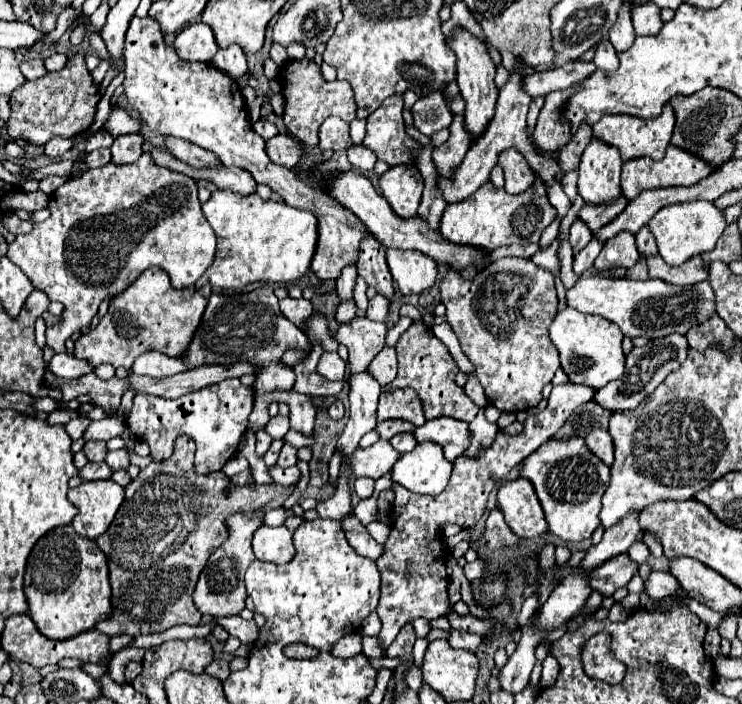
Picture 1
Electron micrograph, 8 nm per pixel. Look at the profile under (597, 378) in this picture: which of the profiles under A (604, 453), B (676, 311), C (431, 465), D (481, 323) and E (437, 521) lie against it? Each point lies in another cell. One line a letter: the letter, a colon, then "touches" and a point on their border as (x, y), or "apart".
A: apart
B: touches (599, 316)
C: apart
D: touches (553, 342)
E: touches (583, 384)

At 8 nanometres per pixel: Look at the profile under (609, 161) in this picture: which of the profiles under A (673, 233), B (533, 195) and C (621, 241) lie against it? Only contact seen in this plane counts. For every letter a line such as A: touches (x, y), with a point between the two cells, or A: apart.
A: apart
B: apart
C: apart

